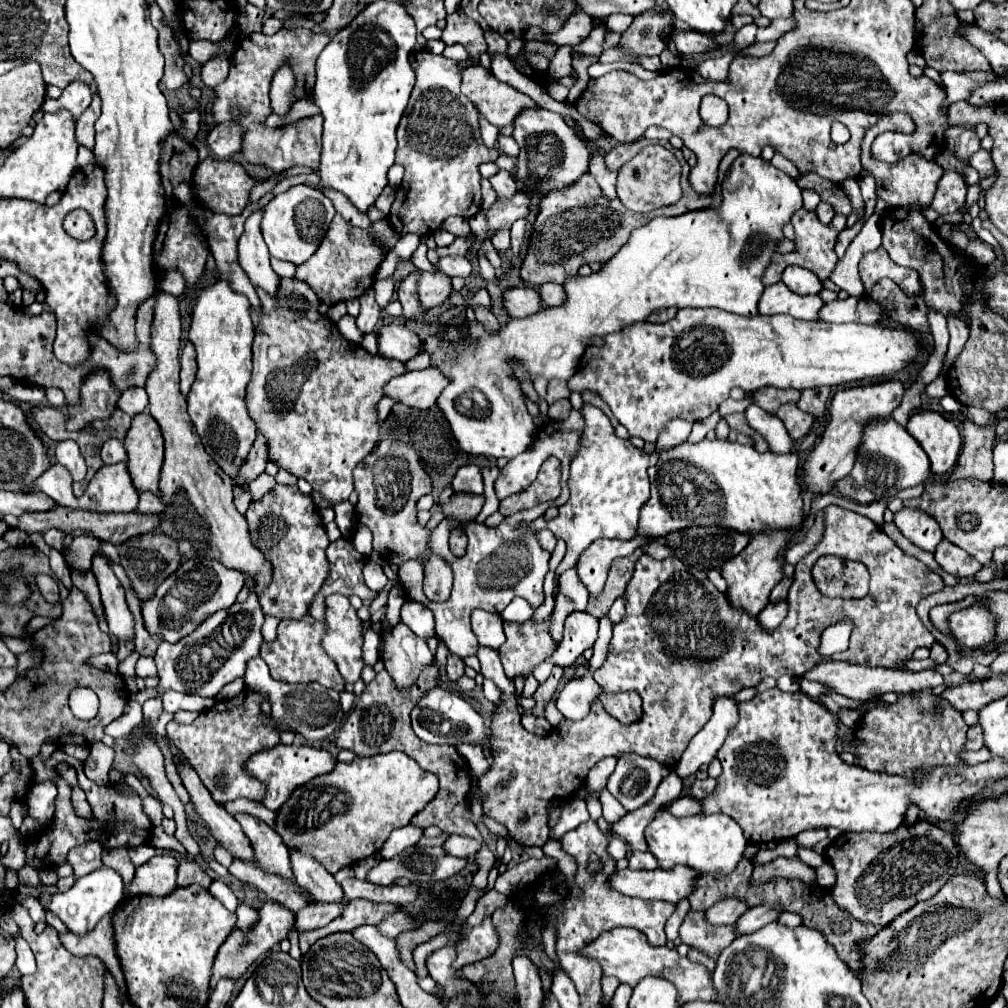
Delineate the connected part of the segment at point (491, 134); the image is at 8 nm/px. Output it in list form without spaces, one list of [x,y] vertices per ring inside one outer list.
[[[480,116],[480,128],[482,128],[482,140],[486,146],[496,146],[496,140],[498,140],[498,128],[488,124],[484,120],[484,116]]]

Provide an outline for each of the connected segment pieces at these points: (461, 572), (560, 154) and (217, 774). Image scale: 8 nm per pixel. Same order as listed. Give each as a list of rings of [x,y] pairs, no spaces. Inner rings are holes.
[[[516,512],[512,516],[506,516],[498,526],[488,528],[477,521],[471,521],[462,528],[468,534],[468,550],[464,556],[454,556],[448,548],[448,536],[450,532],[460,524],[453,519],[444,518],[430,534],[428,548],[432,554],[444,558],[444,562],[450,564],[453,572],[452,596],[446,602],[432,602],[422,592],[422,580],[424,580],[424,566],[422,560],[410,560],[404,562],[398,570],[400,586],[406,592],[408,600],[416,600],[426,604],[430,610],[440,612],[438,622],[442,624],[460,624],[460,656],[476,654],[478,642],[476,636],[470,630],[470,612],[476,608],[482,608],[486,612],[500,614],[516,596],[524,598],[532,608],[538,608],[544,602],[544,576],[548,572],[548,560],[544,558],[544,548],[540,546],[536,532],[522,532],[524,520],[520,520],[522,512]],[[484,586],[500,586],[500,588],[484,588]]]
[[[522,110],[514,120],[514,140],[520,146],[520,156],[516,160],[516,182],[518,186],[534,186],[544,192],[562,190],[574,184],[582,174],[588,172],[590,152],[586,144],[574,134],[574,130],[564,122],[564,118],[550,110]]]
[[[244,688],[238,696],[216,702],[210,710],[200,712],[200,716],[192,724],[178,724],[172,720],[166,726],[168,738],[198,772],[204,786],[218,804],[226,804],[236,798],[248,798],[254,802],[264,800],[264,784],[244,770],[246,758],[280,744],[280,734],[262,722],[260,706],[264,700],[266,698],[260,698],[258,692]]]

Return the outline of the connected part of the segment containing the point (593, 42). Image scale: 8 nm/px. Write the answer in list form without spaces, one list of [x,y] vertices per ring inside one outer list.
[[[604,22],[602,24],[598,24],[598,28],[594,28],[592,30],[592,34],[582,42],[582,44],[578,44],[572,47],[573,53],[579,52],[582,54],[602,54],[602,42],[604,42]]]

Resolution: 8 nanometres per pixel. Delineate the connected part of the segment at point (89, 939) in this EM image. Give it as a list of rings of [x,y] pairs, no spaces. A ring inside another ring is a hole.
[[[114,911],[105,915],[96,925],[96,930],[90,930],[88,934],[76,936],[72,932],[60,934],[60,940],[64,942],[64,948],[76,956],[96,956],[100,958],[116,978],[116,984],[124,984],[124,974],[120,968],[120,962],[116,958],[116,948],[114,948]]]

